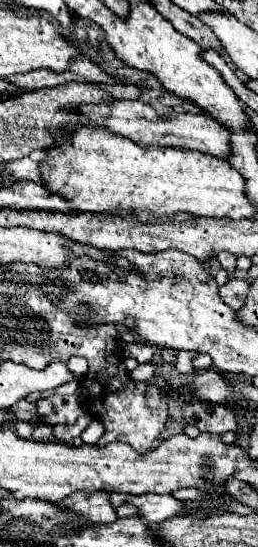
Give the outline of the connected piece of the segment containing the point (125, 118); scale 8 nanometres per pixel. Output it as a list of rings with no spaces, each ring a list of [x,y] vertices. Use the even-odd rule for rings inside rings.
[[[117,99],[111,105],[85,105],[79,107],[81,113],[89,115],[91,125],[101,125],[107,127],[111,133],[129,137],[131,141],[137,141],[139,145],[147,147],[175,147],[175,149],[189,149],[189,151],[199,151],[205,155],[213,155],[217,159],[227,159],[231,155],[231,131],[213,117],[207,115],[191,115],[191,113],[181,113],[177,117],[159,117],[151,105],[141,103],[141,101],[129,101],[129,99]]]

